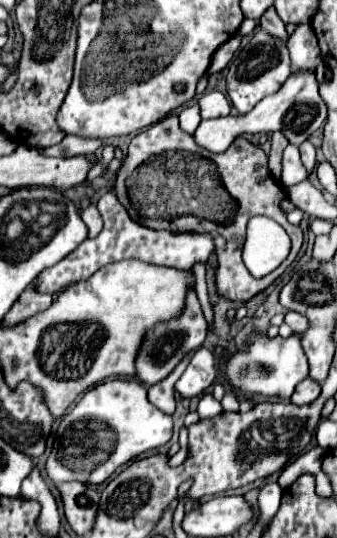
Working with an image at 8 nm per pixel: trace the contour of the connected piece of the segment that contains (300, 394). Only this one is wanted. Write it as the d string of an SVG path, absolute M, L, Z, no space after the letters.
M307 377L295 387L295 393L291 395L291 403L309 405L319 397L319 393L321 393L321 385L317 381L313 381L311 377Z

